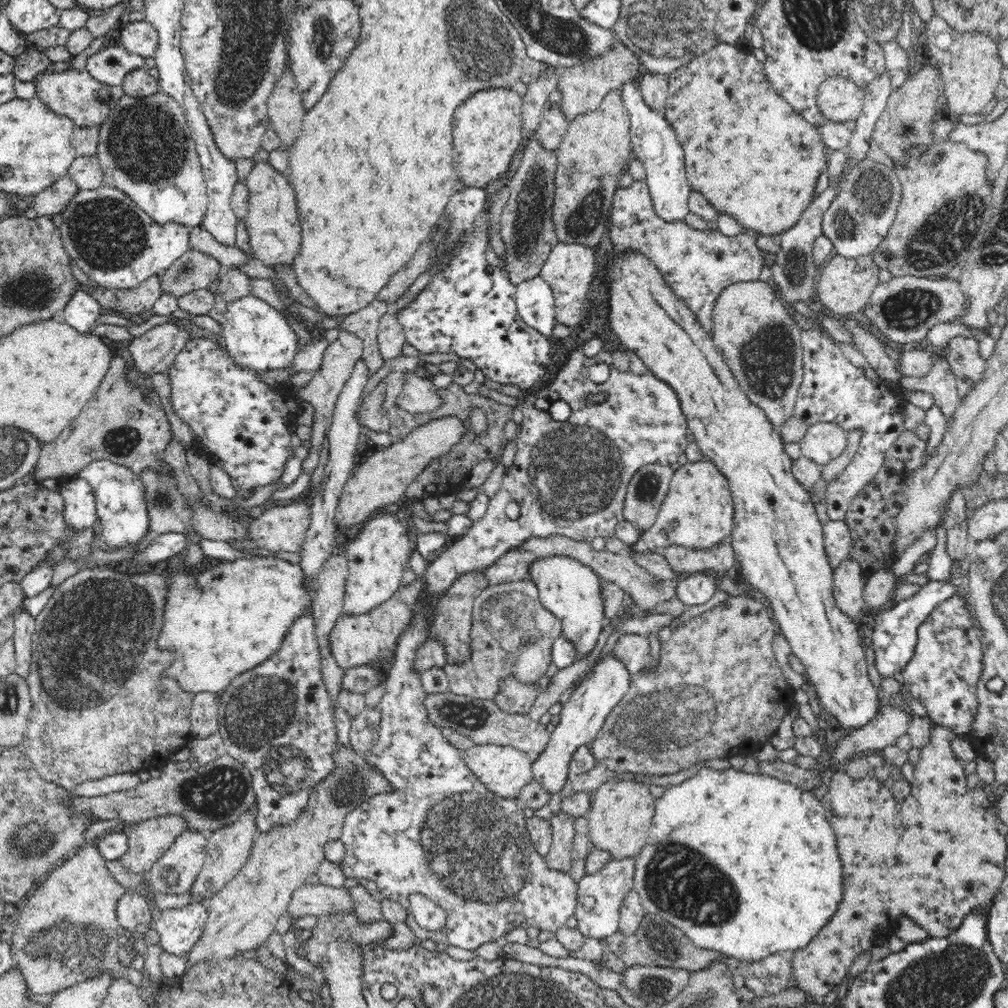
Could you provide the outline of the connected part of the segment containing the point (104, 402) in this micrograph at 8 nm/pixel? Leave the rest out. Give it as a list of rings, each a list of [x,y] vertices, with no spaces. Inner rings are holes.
[[[119,353],[115,355],[110,363],[108,372],[101,380],[100,386],[94,396],[86,403],[80,414],[60,433],[60,436],[50,444],[41,447],[40,458],[34,470],[34,481],[42,482],[45,478],[58,478],[78,474],[91,461],[108,460],[119,466],[126,466],[131,472],[142,473],[145,469],[161,470],[161,464],[155,456],[158,451],[163,451],[166,444],[173,438],[170,435],[170,423],[166,419],[166,413],[160,405],[160,398],[152,385],[146,383],[141,385],[150,395],[149,403],[146,403],[140,395],[140,386],[128,385],[124,381],[126,372],[126,361]]]

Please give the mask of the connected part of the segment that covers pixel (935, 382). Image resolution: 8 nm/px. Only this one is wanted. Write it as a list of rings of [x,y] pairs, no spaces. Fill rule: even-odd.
[[[938,357],[933,361],[930,372],[922,380],[900,380],[898,386],[912,391],[924,391],[932,394],[935,405],[941,410],[950,424],[954,413],[961,403],[956,390],[956,377],[950,371],[949,361]]]

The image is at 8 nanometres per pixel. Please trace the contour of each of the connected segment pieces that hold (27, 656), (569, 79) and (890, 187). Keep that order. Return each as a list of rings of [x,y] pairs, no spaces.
[[[23,609],[15,618],[15,655],[17,660],[16,675],[26,679],[31,671],[31,656],[33,654],[33,634],[35,633],[35,618]]]
[[[620,41],[616,50],[608,52],[604,58],[590,58],[584,64],[559,70],[556,89],[561,94],[559,108],[562,115],[570,123],[578,116],[584,116],[584,114],[596,110],[610,91],[618,91],[626,80],[632,81],[640,71],[643,71],[640,59]]]
[[[848,145],[843,151],[846,154],[844,170],[842,170],[838,184],[835,185],[836,198],[832,198],[830,206],[826,208],[826,212],[822,216],[822,234],[833,242],[837,254],[844,258],[868,257],[880,246],[880,242],[885,239],[884,236],[888,234],[888,230],[894,222],[896,208],[901,200],[900,183],[894,171],[883,163],[878,163],[868,156],[853,162]]]

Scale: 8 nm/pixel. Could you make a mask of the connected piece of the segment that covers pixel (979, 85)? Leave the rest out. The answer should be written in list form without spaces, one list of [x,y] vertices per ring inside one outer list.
[[[933,15],[922,33],[924,54],[939,69],[942,94],[946,98],[950,117],[956,114],[978,114],[984,110],[1000,84],[1002,60],[997,43],[984,33],[961,33],[952,29],[942,18]]]

